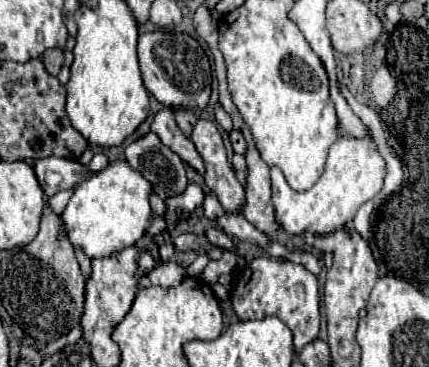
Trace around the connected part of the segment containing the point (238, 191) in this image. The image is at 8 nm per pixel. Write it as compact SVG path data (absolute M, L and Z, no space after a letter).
M197 120L191 132L191 142L195 144L207 168L205 184L211 188L213 194L217 194L225 212L241 212L245 192L225 156L223 140L217 126L211 120Z

